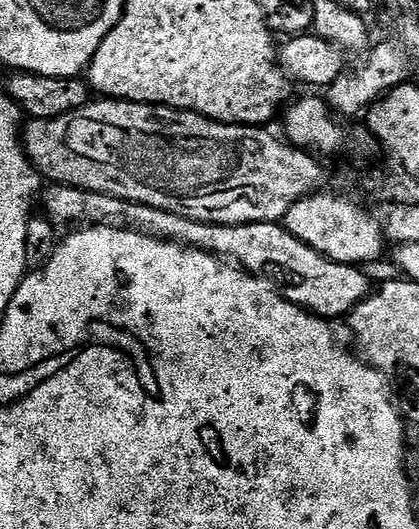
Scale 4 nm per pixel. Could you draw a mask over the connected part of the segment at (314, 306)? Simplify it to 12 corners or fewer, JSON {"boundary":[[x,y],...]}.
{"boundary":[[55,185],[56,228],[132,224],[218,253],[312,315],[350,316],[373,290],[279,223],[198,223]]}

